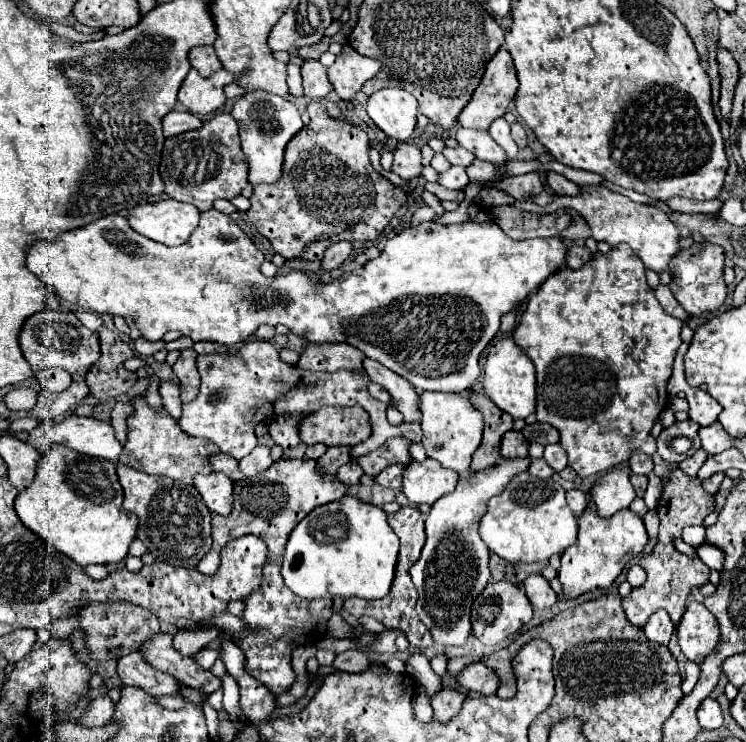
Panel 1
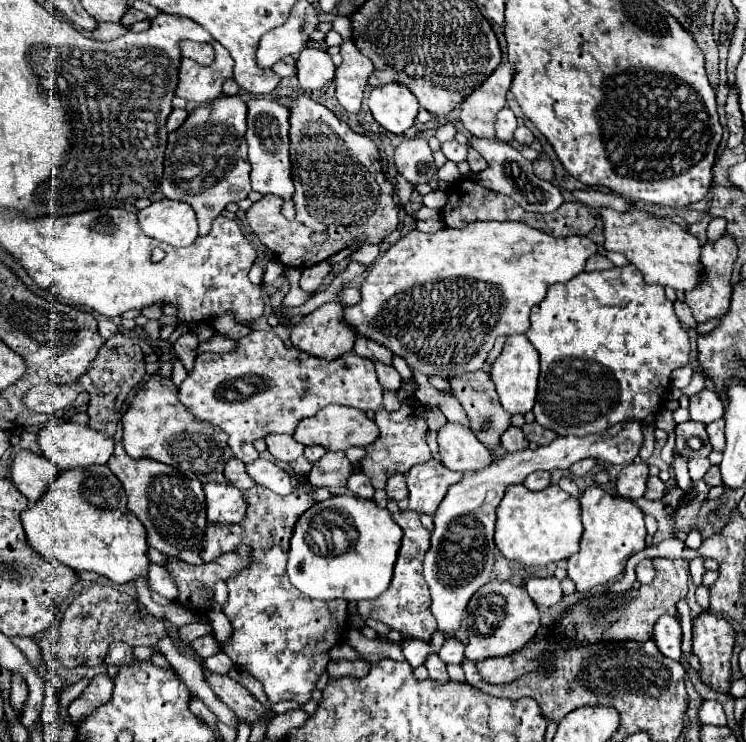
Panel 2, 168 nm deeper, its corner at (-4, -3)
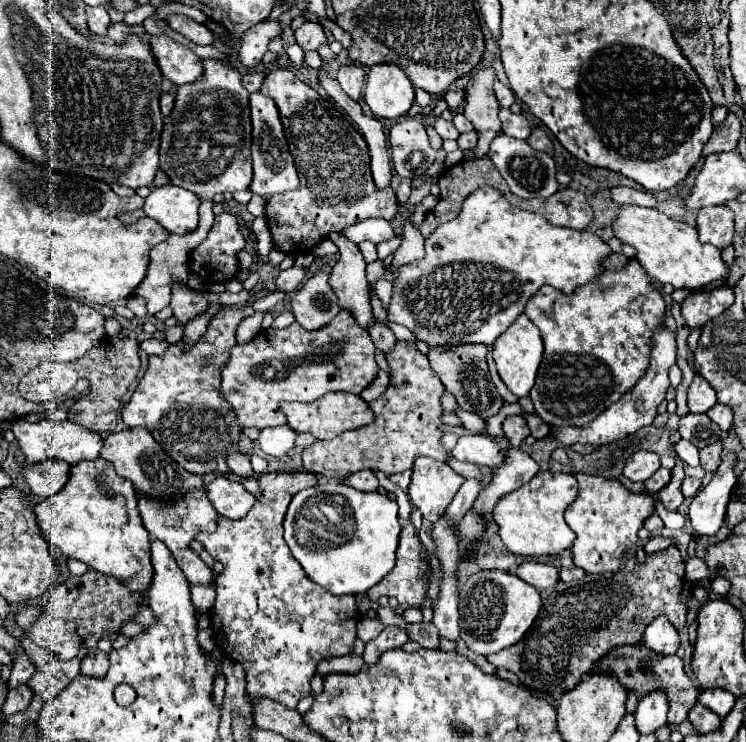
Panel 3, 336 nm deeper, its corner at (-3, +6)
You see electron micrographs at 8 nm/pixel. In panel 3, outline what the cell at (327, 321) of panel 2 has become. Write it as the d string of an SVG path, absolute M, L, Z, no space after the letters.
M316 272L290 300L290 312L306 330L318 330L318 326L326 326L326 322L338 314L338 296L334 294L328 278L328 272Z

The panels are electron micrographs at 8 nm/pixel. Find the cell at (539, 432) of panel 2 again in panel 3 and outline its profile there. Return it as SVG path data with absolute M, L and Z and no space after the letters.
M522 414L524 418L526 418L526 422L528 422L528 428L530 428L530 434L536 438L536 440L540 440L540 438L544 438L548 432L550 432L550 426L540 418L540 416L536 416L536 414Z

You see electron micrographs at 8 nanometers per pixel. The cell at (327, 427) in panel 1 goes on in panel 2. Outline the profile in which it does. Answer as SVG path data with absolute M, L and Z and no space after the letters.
M327 405L321 409L315 417L303 419L299 427L295 429L295 439L303 445L321 445L327 451L347 451L349 447L367 447L371 445L379 435L379 429L373 419L367 417L365 411L339 407L339 405Z

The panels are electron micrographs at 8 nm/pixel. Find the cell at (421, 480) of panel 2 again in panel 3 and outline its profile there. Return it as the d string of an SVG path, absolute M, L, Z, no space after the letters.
M418 458L414 462L408 496L410 502L420 508L422 516L434 522L434 518L440 518L444 514L450 498L454 498L462 482L464 478L456 474L446 462Z

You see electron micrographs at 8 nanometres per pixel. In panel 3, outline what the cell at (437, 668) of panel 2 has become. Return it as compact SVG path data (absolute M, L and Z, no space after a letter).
M400 620L400 626L406 630L406 634L410 636L410 640L418 642L422 648L430 648L430 650L436 650L440 644L440 636L438 636L438 630L432 622L418 622L418 624L408 624L404 620Z

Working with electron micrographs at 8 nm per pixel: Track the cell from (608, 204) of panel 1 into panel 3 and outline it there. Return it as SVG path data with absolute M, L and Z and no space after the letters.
M622 206L614 222L614 232L616 238L620 238L624 244L630 244L638 250L636 260L652 278L656 278L662 284L668 282L676 290L678 288L696 290L714 280L726 280L730 274L730 266L722 260L720 248L702 244L698 240L696 228L688 226L686 222L676 222L654 208Z

